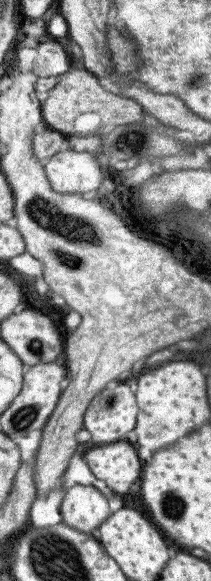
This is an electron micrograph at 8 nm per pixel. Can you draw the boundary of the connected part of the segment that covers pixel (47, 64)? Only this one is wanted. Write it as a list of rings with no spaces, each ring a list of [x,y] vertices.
[[[51,39],[35,47],[37,57],[34,60],[34,73],[38,77],[61,77],[71,69],[68,48],[62,40]]]

